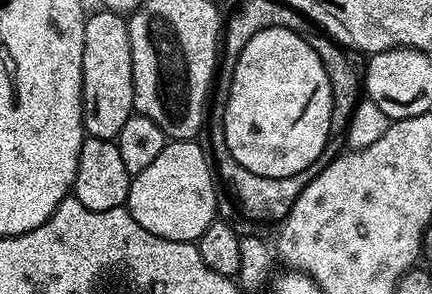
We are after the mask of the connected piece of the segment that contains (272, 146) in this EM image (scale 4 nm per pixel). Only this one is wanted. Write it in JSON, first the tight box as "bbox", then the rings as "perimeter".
{"bbox":[222,27,332,179],"perimeter":[[[270,27],[250,37],[234,65],[233,83],[226,87],[228,104],[222,107],[226,142],[238,165],[262,177],[281,179],[309,170],[324,151],[332,131],[332,90],[326,69],[300,33],[289,28]]]}

